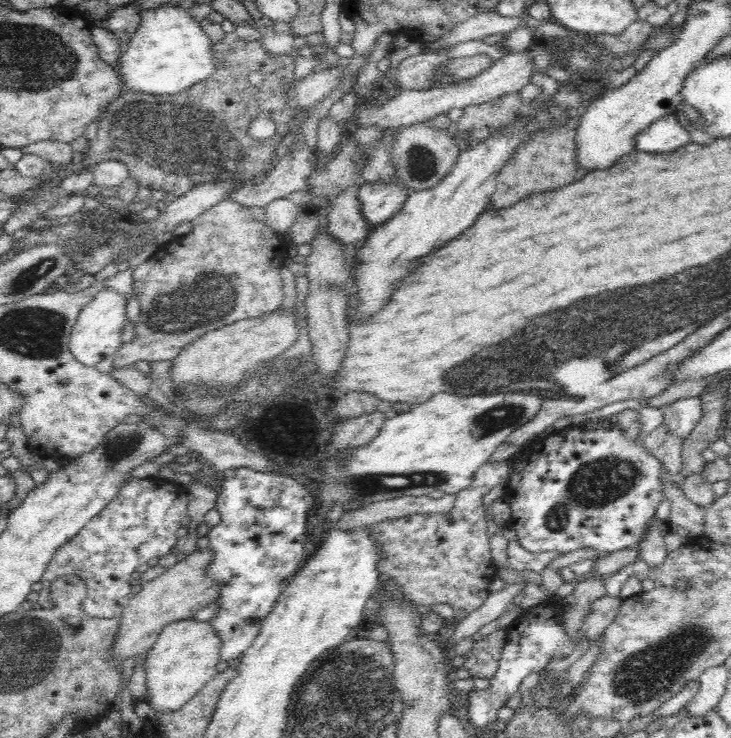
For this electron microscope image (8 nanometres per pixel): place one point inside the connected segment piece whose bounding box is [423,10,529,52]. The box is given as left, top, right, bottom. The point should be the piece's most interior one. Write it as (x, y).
(484, 24)

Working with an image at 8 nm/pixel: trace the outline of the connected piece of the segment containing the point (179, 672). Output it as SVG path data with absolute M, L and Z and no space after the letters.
M192 618L165 626L143 663L147 674L145 699L150 707L160 713L174 713L182 709L218 672L216 664L222 658L220 650L222 641L210 622L196 622Z

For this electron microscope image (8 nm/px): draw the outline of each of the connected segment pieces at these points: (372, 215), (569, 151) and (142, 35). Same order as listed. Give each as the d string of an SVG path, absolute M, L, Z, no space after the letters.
M394 181L371 182L359 188L358 199L364 219L373 225L382 225L402 208L410 190Z
M553 127L535 133L524 144L520 144L519 150L498 174L498 186L490 198L492 206L506 208L532 192L556 190L574 182L576 171L579 170L576 136L577 130L574 127Z
M164 4L160 8L140 11L141 21L134 36L122 49L116 71L124 84L124 90L145 94L180 94L197 82L205 81L215 71L215 60L210 37L202 31L199 22L192 19L188 9Z

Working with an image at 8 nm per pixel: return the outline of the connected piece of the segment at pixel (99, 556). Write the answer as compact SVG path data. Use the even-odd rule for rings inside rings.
M132 477L96 516L93 516L78 534L59 546L42 576L39 603L42 609L54 606L49 595L52 584L61 577L74 575L86 582L88 596L82 602L82 611L94 618L121 617L133 598L132 574L138 566L154 563L170 554L177 543L176 530L186 518L189 498L182 484L160 477Z

